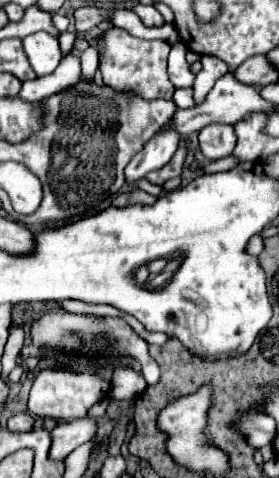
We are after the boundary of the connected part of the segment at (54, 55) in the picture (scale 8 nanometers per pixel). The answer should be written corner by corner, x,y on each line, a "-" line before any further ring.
36,31
24,39
24,51
30,59
30,65
34,73
48,75
52,73
60,63
60,47
58,39
50,33

